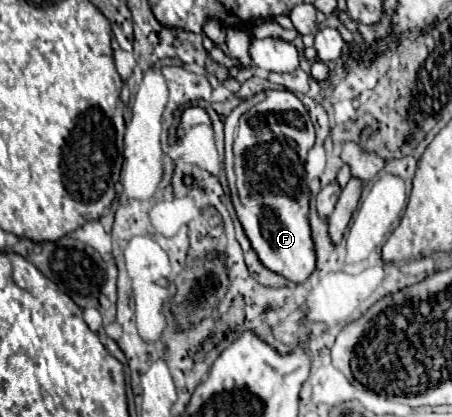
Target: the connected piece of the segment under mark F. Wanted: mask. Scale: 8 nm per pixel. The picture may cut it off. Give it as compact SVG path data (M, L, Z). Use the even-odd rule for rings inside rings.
M289 90L259 92L257 96L243 100L225 120L225 144L231 144L233 150L235 188L241 204L245 206L245 212L237 212L237 218L245 236L251 240L251 248L255 250L259 262L267 270L295 284L305 282L313 274L317 260L309 226L309 188L305 182L305 158L313 142L315 128L311 118L301 100Z

